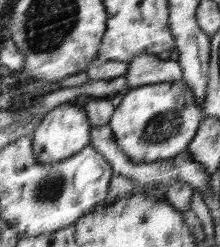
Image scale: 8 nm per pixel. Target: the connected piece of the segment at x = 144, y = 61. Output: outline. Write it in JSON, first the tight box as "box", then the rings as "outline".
{"box":[125,52,182,88],"outline":[[[143,52],[129,61],[125,74],[127,88],[158,84],[162,82],[179,82],[182,80],[180,64],[174,60],[160,60],[156,54]]]}

